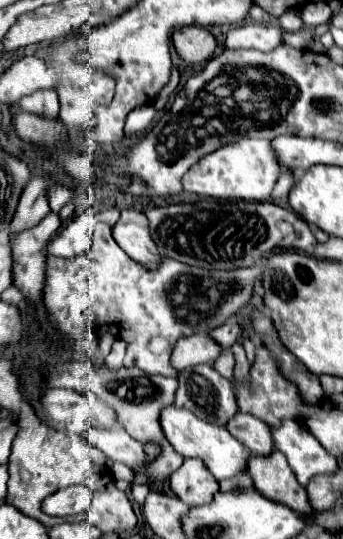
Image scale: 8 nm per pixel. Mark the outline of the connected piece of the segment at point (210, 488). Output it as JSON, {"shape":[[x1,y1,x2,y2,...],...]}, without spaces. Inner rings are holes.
{"shape":[[184,459,182,467,172,473,170,487,180,501,194,505,206,505,212,501,214,493,218,491,218,481,208,473,202,461,198,459]]}

